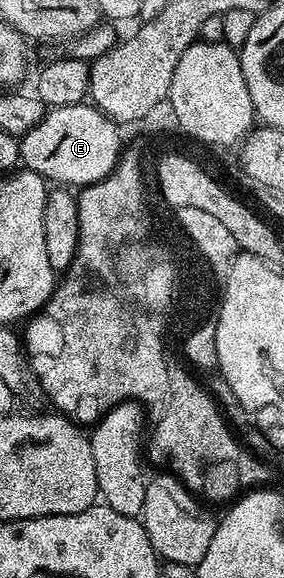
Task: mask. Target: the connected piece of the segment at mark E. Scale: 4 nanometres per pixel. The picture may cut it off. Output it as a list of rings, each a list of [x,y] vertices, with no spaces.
[[[83,102],[72,106],[60,106],[47,111],[44,119],[20,137],[20,160],[29,171],[40,174],[47,181],[59,180],[59,185],[85,186],[100,182],[118,164],[124,151],[119,125],[105,116],[93,103]]]

